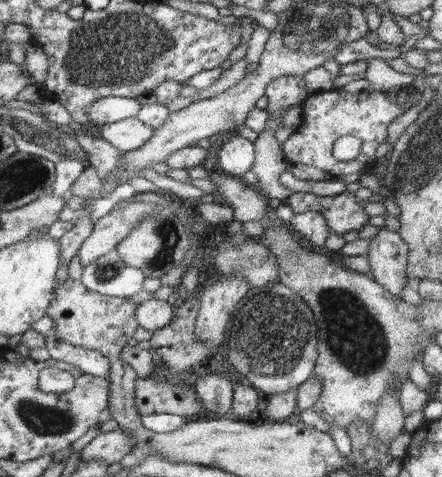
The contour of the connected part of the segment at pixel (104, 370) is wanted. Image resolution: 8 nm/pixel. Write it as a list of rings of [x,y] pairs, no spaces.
[[[54,332],[45,337],[45,347],[50,358],[77,366],[84,374],[108,378],[110,363],[101,352],[68,344],[61,341]]]

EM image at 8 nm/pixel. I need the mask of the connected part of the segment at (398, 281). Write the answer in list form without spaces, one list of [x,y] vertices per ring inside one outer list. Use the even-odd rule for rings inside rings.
[[[386,226],[380,227],[378,234],[369,238],[369,249],[366,258],[370,263],[370,276],[376,279],[392,296],[401,297],[402,287],[407,284],[407,258],[408,245],[404,239],[394,230],[388,230]]]

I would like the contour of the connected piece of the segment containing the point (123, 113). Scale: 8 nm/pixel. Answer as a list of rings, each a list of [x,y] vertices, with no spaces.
[[[107,97],[88,106],[87,115],[89,116],[89,121],[101,126],[136,117],[142,107],[143,105],[135,99]]]

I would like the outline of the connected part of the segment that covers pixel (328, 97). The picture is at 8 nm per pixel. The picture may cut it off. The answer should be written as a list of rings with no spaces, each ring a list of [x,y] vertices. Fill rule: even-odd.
[[[331,89],[309,95],[301,104],[303,115],[300,125],[282,144],[282,155],[290,163],[313,166],[336,178],[340,175],[358,174],[358,171],[365,170],[365,165],[377,161],[375,158],[377,147],[387,141],[387,126],[396,120],[398,115],[404,114],[410,107],[418,105],[422,99],[422,93],[416,91],[409,97],[404,104],[398,104],[398,102],[390,102],[385,91],[350,94],[342,90]],[[348,135],[361,138],[360,156],[354,162],[352,160],[341,162],[336,160],[332,154],[334,142],[338,138]]]

